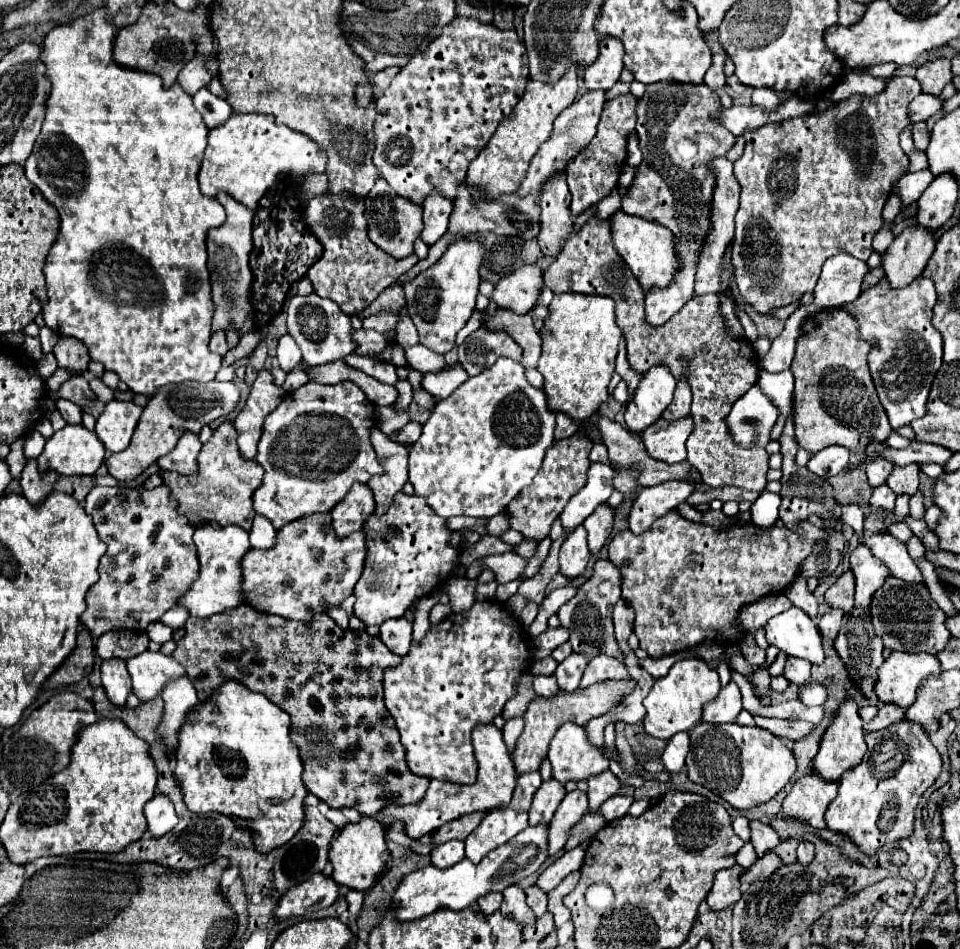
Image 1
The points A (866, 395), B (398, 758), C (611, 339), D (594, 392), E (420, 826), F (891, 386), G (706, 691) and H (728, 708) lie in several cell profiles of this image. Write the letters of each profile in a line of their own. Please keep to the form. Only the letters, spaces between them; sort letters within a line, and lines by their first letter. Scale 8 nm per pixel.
A
B
C D
E
F
G
H

